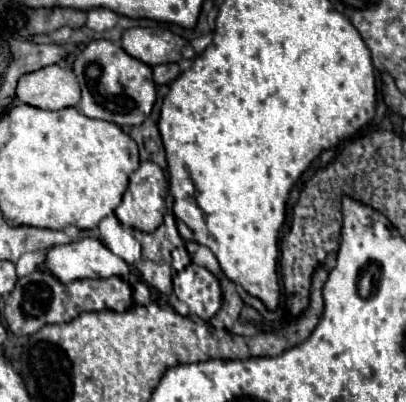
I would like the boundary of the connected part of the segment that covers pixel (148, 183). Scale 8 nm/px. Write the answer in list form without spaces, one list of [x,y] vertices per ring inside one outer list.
[[[142,162],[140,168],[130,176],[130,186],[114,214],[128,228],[154,232],[164,218],[164,196],[166,178],[162,168],[154,162]]]

